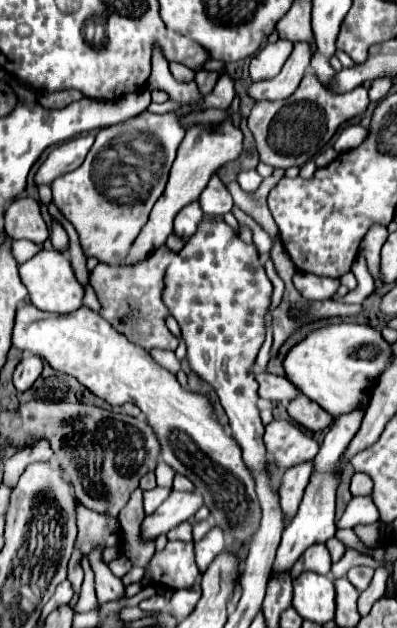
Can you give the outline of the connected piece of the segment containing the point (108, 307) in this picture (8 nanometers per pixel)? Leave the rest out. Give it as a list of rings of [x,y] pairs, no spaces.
[[[166,247],[152,253],[152,257],[144,259],[134,267],[112,267],[98,263],[96,269],[90,273],[90,285],[98,293],[102,303],[100,315],[120,333],[124,333],[132,343],[142,345],[146,351],[152,347],[162,347],[174,351],[178,347],[178,339],[166,329],[164,317],[168,309],[162,303],[162,289],[164,289],[164,271],[166,265],[174,259],[174,253],[168,253]]]

